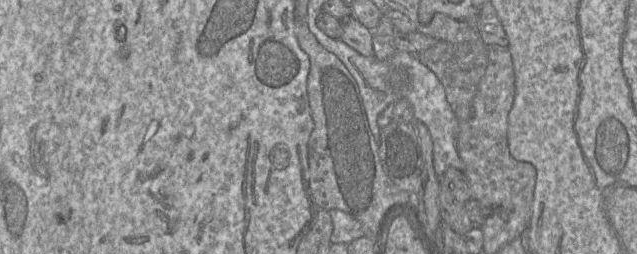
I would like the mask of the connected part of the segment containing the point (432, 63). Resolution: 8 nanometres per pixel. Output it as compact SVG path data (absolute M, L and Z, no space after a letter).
M478 16L459 21L467 21L472 28L472 38L470 40L460 43L438 40L434 46L420 52L418 54L418 59L422 64L433 71L440 82L443 84L446 93L446 99L450 104L451 109L453 110L458 121L466 121L472 117L473 99L478 89L480 80L486 71L488 64L488 55L487 45L482 40L482 37L478 30Z

